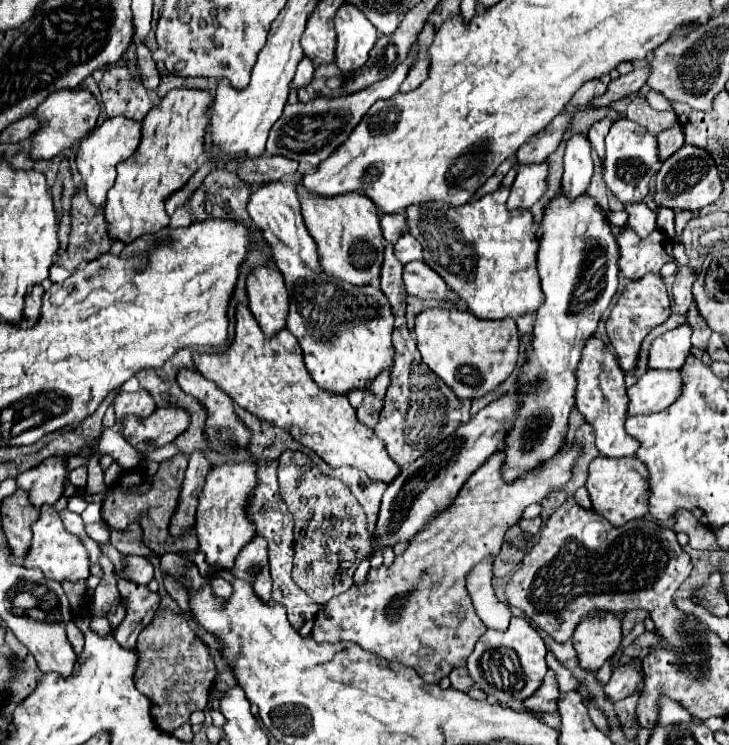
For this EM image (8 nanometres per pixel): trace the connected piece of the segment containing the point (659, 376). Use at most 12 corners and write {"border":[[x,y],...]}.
{"border":[[646,371],[628,387],[628,417],[678,399],[680,371]]}

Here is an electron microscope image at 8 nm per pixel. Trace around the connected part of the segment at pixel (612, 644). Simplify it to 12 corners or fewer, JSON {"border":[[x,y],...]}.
{"border":[[586,617],[572,635],[576,661],[598,671],[620,647],[620,619]]}

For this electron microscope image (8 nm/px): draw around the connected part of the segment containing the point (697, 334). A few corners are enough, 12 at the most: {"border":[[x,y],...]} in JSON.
{"border":[[694,309],[686,313],[692,325],[692,345],[704,349],[710,327]]}

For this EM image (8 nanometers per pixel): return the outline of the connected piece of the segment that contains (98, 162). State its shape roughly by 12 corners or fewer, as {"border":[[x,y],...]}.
{"border":[[112,117],[80,143],[88,199],[104,205],[116,165],[140,143],[140,125]]}

